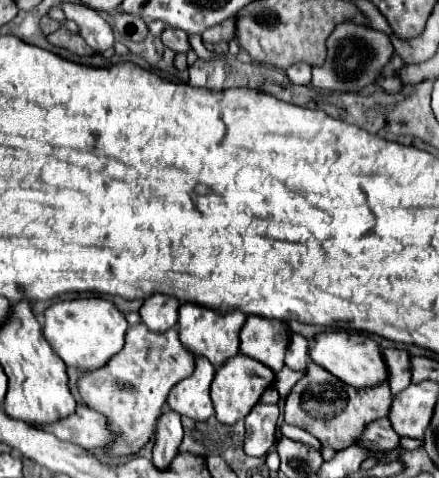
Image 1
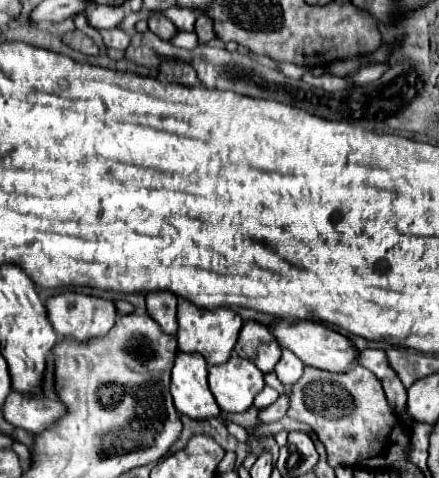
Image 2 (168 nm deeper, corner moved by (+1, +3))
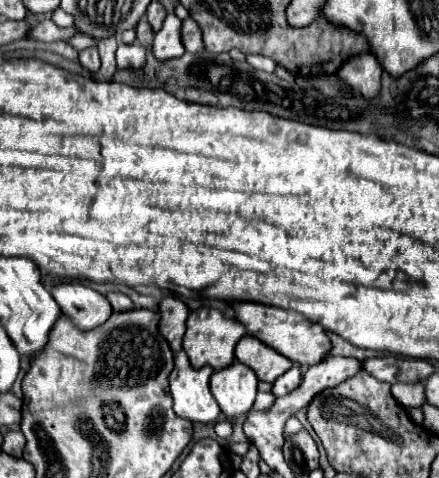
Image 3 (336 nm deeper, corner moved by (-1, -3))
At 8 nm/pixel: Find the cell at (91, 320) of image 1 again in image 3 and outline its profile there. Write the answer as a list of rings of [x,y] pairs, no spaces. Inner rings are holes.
[[[58,284],[52,288],[52,296],[58,302],[64,316],[68,316],[76,328],[92,330],[112,316],[112,306],[106,296],[82,284]]]

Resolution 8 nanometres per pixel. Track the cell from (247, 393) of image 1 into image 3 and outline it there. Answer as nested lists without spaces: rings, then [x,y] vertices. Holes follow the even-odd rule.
[[[234,362],[232,366],[212,374],[210,390],[220,410],[228,418],[236,418],[252,410],[252,404],[258,392],[258,378],[252,372],[252,368],[240,362]]]

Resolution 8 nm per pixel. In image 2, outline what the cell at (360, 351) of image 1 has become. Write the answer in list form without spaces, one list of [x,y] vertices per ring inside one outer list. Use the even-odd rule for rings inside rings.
[[[282,318],[282,320],[276,320],[270,328],[280,348],[288,348],[290,352],[294,352],[304,362],[304,366],[320,368],[328,372],[348,372],[356,364],[356,348],[350,344],[350,340],[324,324],[318,324],[314,320],[288,322]]]

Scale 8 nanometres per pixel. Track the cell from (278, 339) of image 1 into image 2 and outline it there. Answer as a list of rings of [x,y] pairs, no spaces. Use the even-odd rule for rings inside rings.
[[[246,322],[240,330],[240,338],[234,346],[240,358],[254,362],[264,374],[274,372],[276,362],[280,360],[280,346],[272,336],[270,328],[258,322]]]

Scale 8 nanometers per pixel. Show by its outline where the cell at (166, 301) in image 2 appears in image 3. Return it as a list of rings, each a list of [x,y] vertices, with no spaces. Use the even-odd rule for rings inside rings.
[[[166,296],[160,300],[160,334],[168,340],[174,354],[182,350],[186,318],[188,318],[188,306],[180,298]]]

